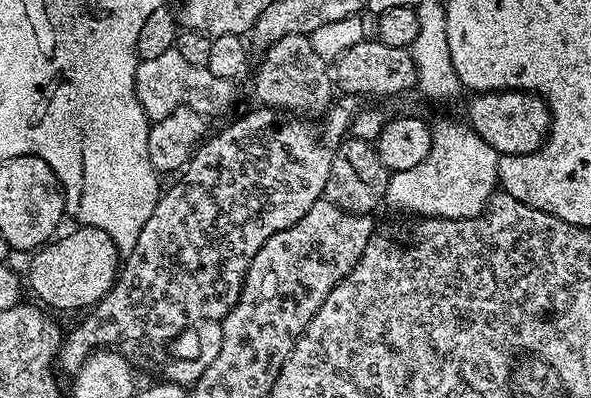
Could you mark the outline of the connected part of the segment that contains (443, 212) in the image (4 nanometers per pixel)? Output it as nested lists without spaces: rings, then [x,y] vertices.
[[[439,121],[430,126],[431,150],[429,155],[417,167],[409,171],[392,173],[387,188],[386,204],[395,209],[404,209],[407,213],[419,213],[420,218],[444,217],[445,219],[465,219],[475,217],[487,208],[487,201],[497,189],[497,166],[500,154],[489,143],[485,143],[470,125],[459,121]]]

